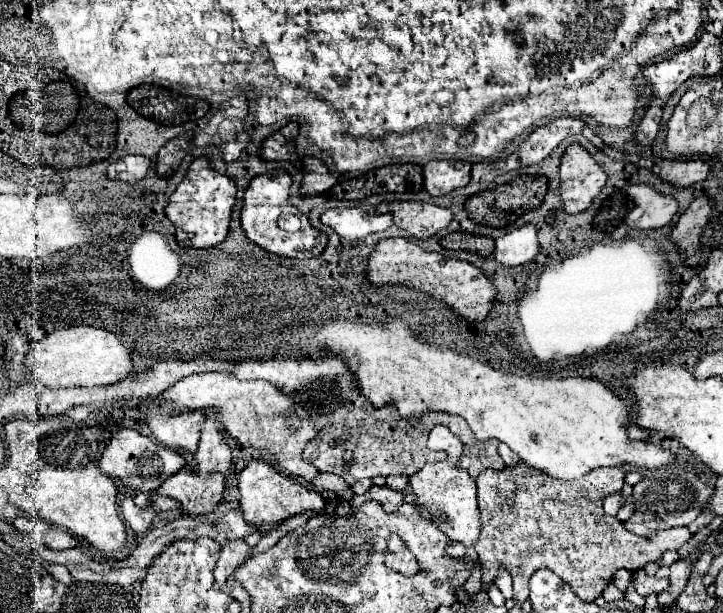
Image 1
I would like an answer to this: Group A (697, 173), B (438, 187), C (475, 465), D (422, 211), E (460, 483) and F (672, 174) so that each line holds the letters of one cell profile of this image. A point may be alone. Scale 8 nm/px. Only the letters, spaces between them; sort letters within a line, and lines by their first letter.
A F
B
C
D
E

